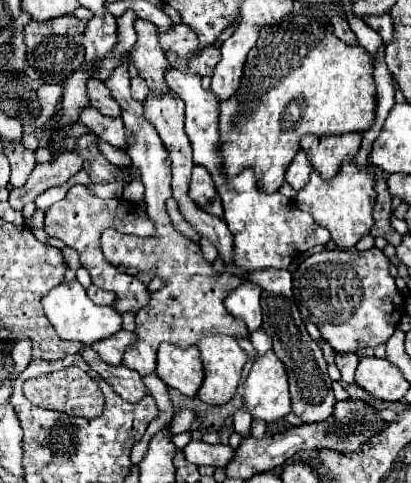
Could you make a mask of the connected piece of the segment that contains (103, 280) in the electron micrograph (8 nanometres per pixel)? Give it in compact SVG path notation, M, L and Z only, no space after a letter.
M77 184L73 188L69 188L69 192L65 194L63 200L55 202L45 212L45 232L53 238L63 240L69 248L79 252L81 266L89 270L95 286L103 290L113 290L117 294L117 302L113 304L113 308L119 314L123 314L123 310L139 310L141 306L145 306L145 300L149 300L149 292L147 292L147 286L141 284L137 278L125 276L115 266L109 266L109 262L105 262L105 258L101 254L101 246L99 246L99 236L105 228L115 228L119 232L129 232L135 236L153 234L153 222L149 222L147 216L137 218L137 214L131 214L131 210L135 210L135 206L123 198L103 200L103 198L93 196L85 186Z

